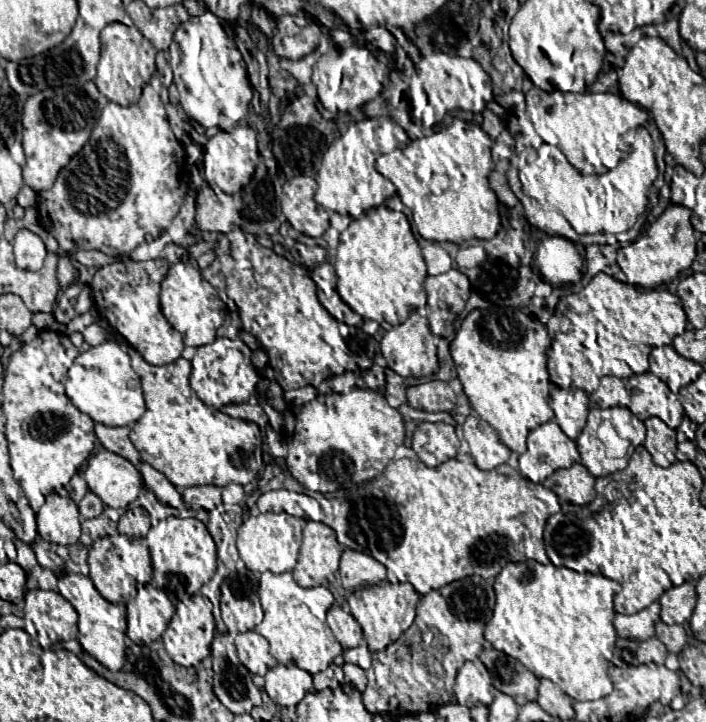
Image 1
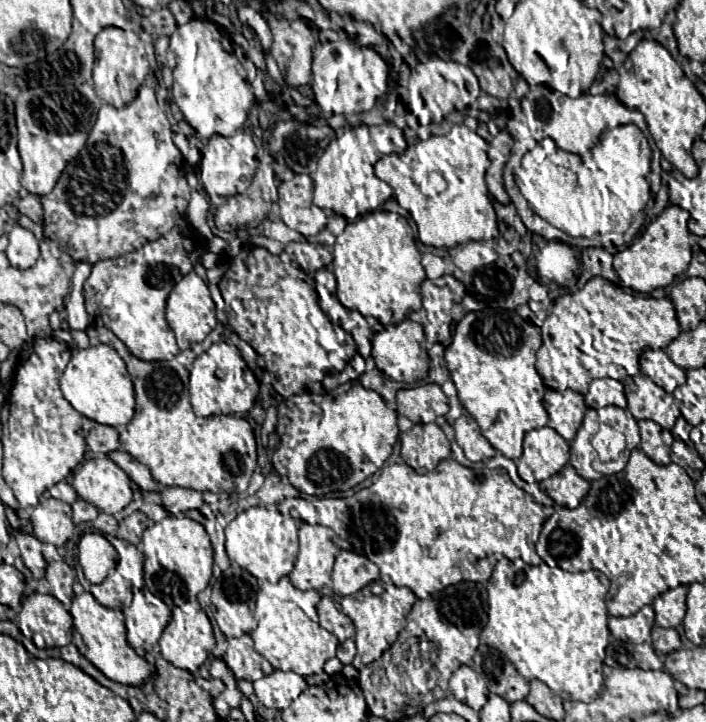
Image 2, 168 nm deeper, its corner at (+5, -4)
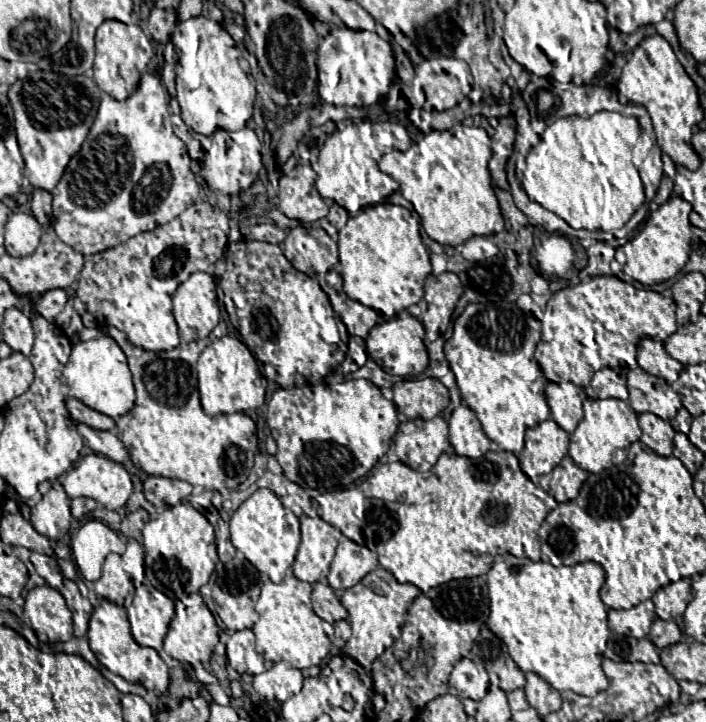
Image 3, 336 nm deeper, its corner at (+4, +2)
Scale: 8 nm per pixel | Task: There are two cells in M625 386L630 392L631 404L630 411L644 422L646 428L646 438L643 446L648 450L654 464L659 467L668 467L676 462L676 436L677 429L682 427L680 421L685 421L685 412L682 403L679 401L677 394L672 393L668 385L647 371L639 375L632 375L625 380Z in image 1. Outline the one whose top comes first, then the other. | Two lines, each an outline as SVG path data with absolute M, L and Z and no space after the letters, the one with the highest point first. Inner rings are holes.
M650 371L632 375L625 380L625 386L630 392L630 411L642 422L650 417L658 417L671 429L682 427L680 421L685 421L684 407L677 394L672 393L656 375Z
M650 417L644 421L646 438L643 446L648 450L654 464L668 467L676 462L677 431L671 429L658 417Z

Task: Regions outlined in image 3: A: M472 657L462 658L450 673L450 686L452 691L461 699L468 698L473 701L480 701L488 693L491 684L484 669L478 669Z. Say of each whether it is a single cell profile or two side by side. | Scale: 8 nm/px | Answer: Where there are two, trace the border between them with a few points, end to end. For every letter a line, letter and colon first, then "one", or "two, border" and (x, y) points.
A: one

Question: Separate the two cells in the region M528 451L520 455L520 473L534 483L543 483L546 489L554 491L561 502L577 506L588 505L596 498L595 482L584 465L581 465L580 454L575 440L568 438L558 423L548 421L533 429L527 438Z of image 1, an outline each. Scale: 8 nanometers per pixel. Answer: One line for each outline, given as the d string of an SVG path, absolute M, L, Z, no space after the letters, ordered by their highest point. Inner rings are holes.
M548 421L533 429L527 438L528 451L520 455L520 473L534 483L543 481L554 471L580 462L575 440L568 438L558 423Z
M578 462L554 471L543 481L543 485L554 491L562 503L584 506L596 498L595 482L596 478Z

